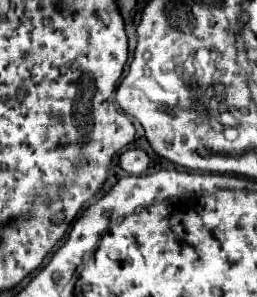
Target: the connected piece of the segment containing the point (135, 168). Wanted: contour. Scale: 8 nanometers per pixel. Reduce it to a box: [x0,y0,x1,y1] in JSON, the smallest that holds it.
[120,150,150,174]

